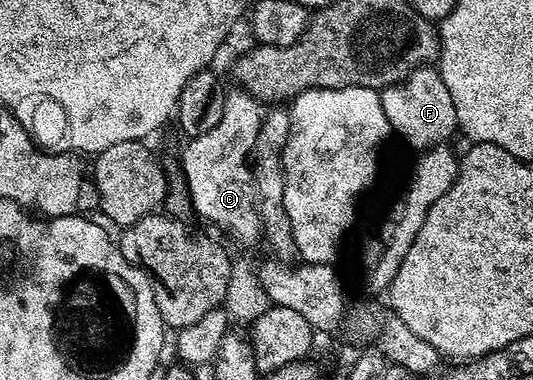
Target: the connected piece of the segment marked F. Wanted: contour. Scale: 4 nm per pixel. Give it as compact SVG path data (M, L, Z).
M433 65L413 70L399 85L388 86L381 91L380 97L391 131L397 137L399 134L414 152L445 143L446 137L452 132L455 133L458 124L456 104L452 104L452 96L448 96L448 88L444 88L442 75Z

